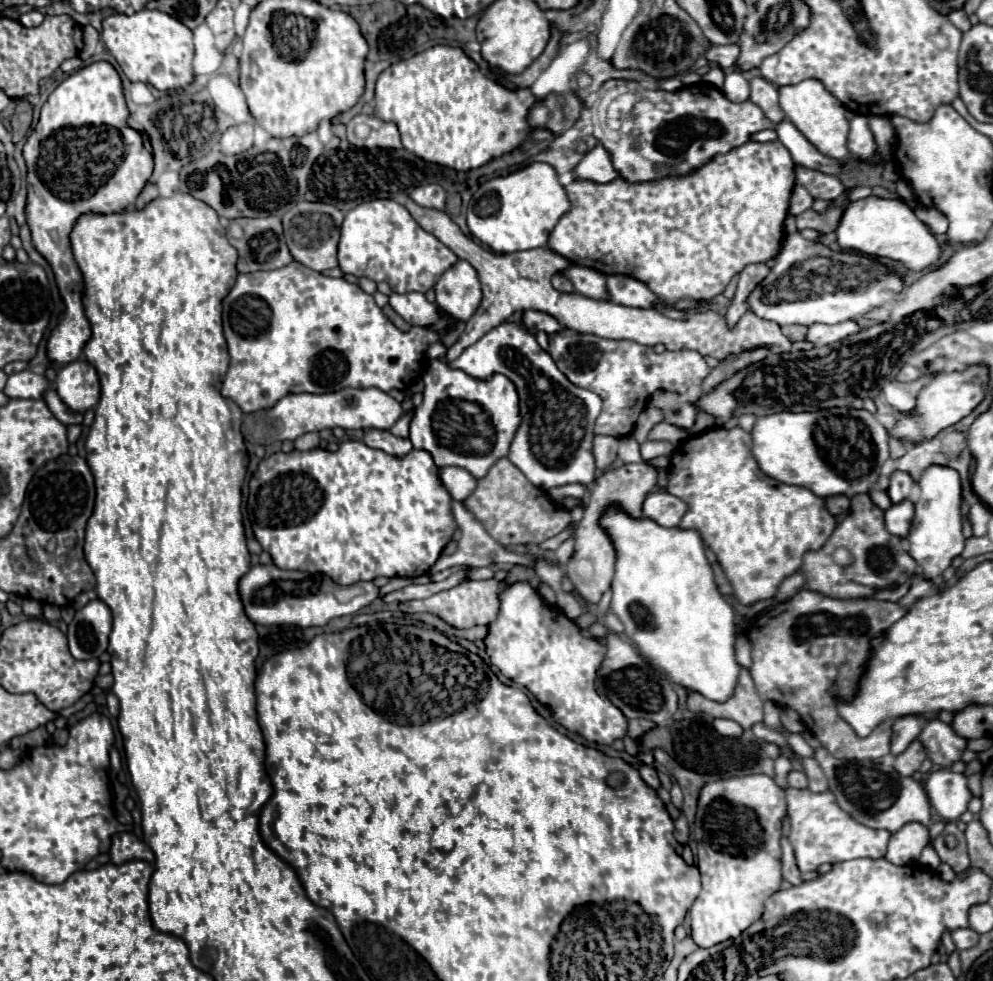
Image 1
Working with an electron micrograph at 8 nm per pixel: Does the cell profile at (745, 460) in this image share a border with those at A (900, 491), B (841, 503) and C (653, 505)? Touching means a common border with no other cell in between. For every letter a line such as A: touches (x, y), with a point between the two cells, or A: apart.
A: apart
B: touches (828, 510)
C: touches (681, 500)

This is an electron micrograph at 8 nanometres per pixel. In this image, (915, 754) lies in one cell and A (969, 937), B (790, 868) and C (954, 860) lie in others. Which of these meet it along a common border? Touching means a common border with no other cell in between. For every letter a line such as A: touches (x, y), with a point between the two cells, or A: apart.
A: apart
B: apart
C: apart

